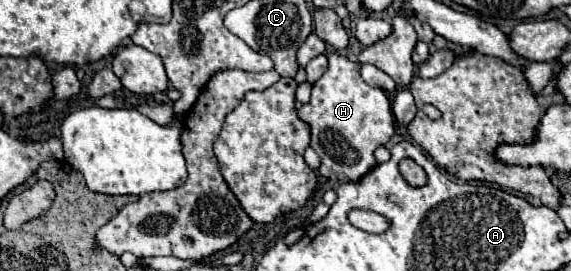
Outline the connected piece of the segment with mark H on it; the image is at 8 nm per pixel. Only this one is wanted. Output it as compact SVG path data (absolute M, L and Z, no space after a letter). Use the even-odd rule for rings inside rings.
M331 54L327 72L313 84L309 104L299 108L299 118L311 128L311 148L319 154L319 174L337 182L359 180L375 162L375 148L387 144L395 132L395 120L387 94L363 82L359 64Z

